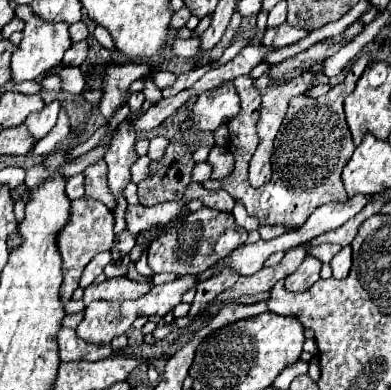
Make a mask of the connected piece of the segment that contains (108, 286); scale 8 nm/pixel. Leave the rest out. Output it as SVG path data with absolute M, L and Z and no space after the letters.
M112 278L112 280L106 280L102 284L90 284L84 290L82 300L86 306L95 300L124 302L124 300L136 300L142 294L146 294L148 290L150 290L150 284L138 284L138 282L132 282L128 278Z

